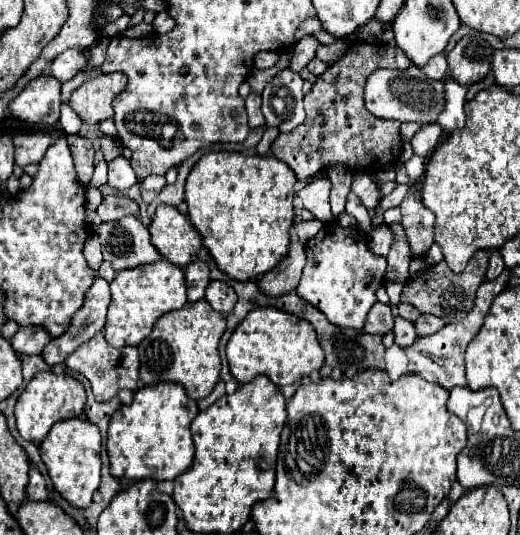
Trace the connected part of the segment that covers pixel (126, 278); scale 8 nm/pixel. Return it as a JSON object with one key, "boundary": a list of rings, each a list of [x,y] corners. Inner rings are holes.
{"boundary":[[[160,260],[142,268],[132,270],[120,270],[116,272],[114,280],[110,282],[112,300],[108,306],[104,336],[106,342],[114,348],[122,346],[138,346],[144,336],[152,332],[154,322],[170,312],[178,310],[186,304],[186,280],[182,276],[182,270],[168,260]]]}

